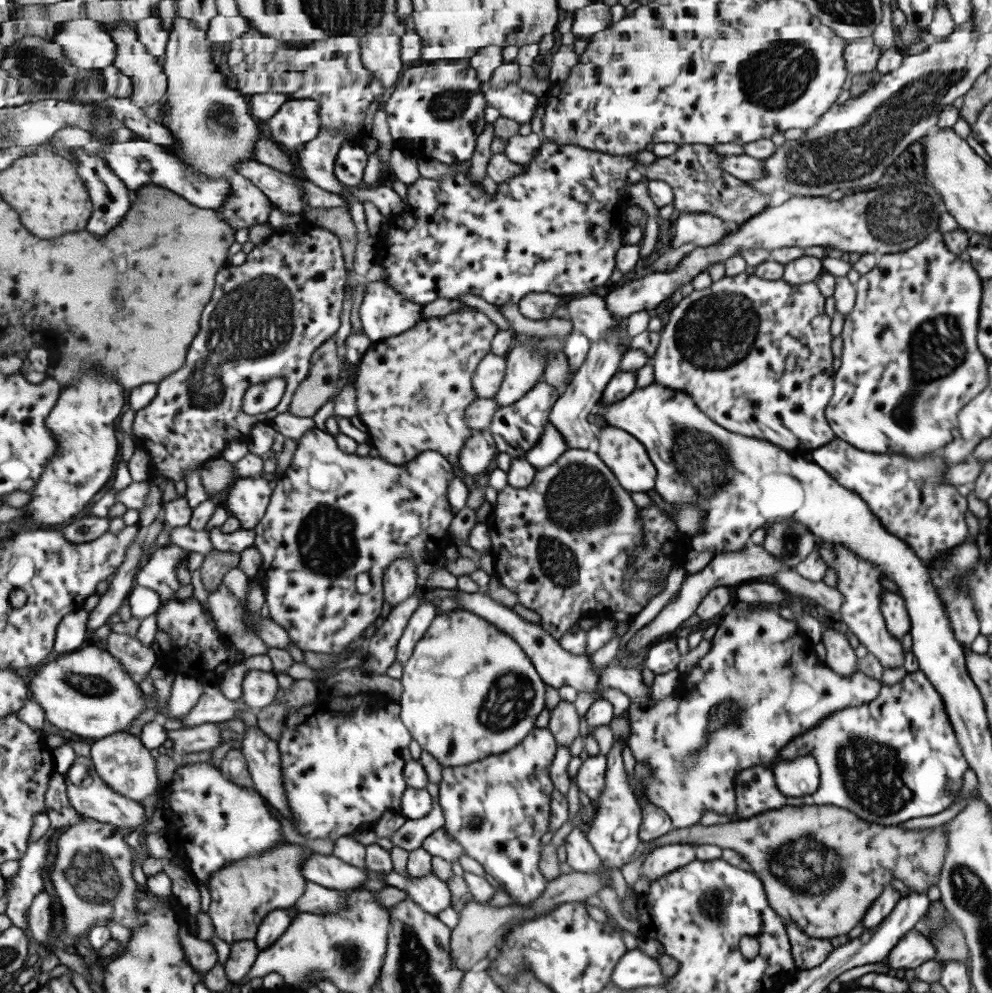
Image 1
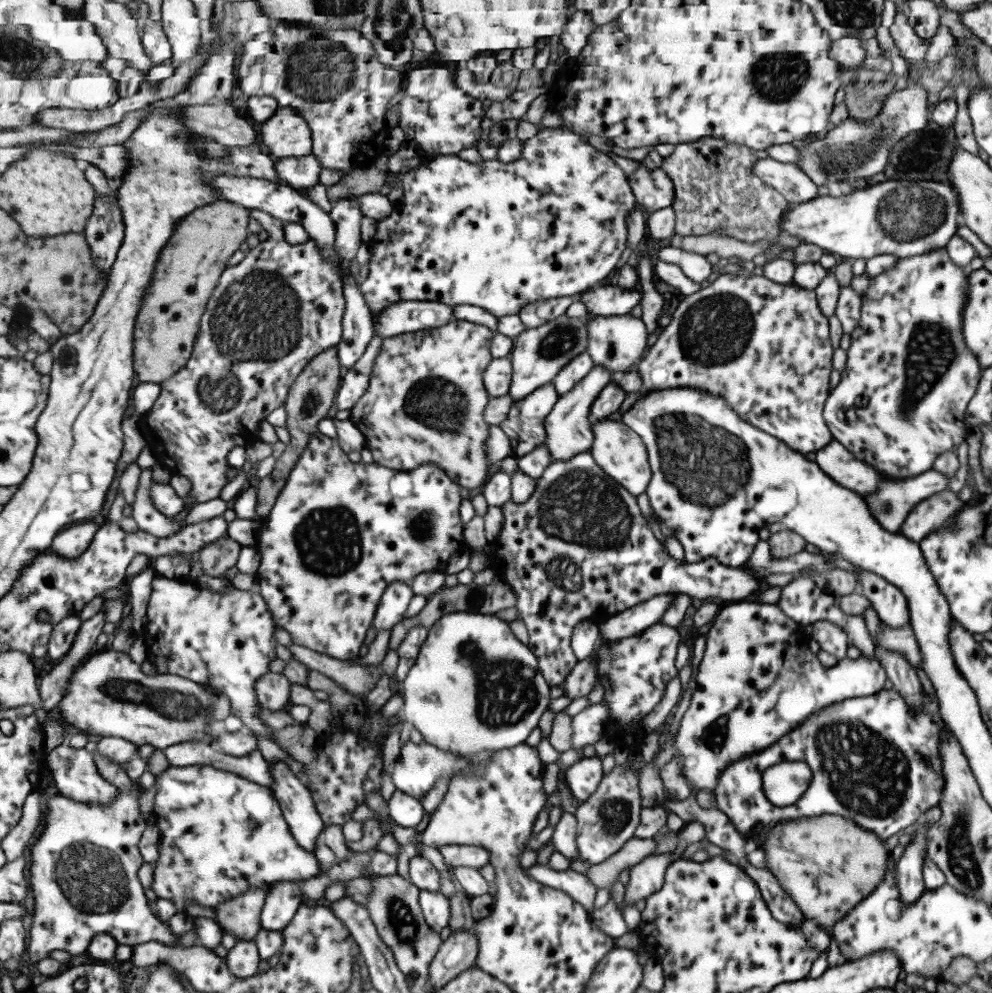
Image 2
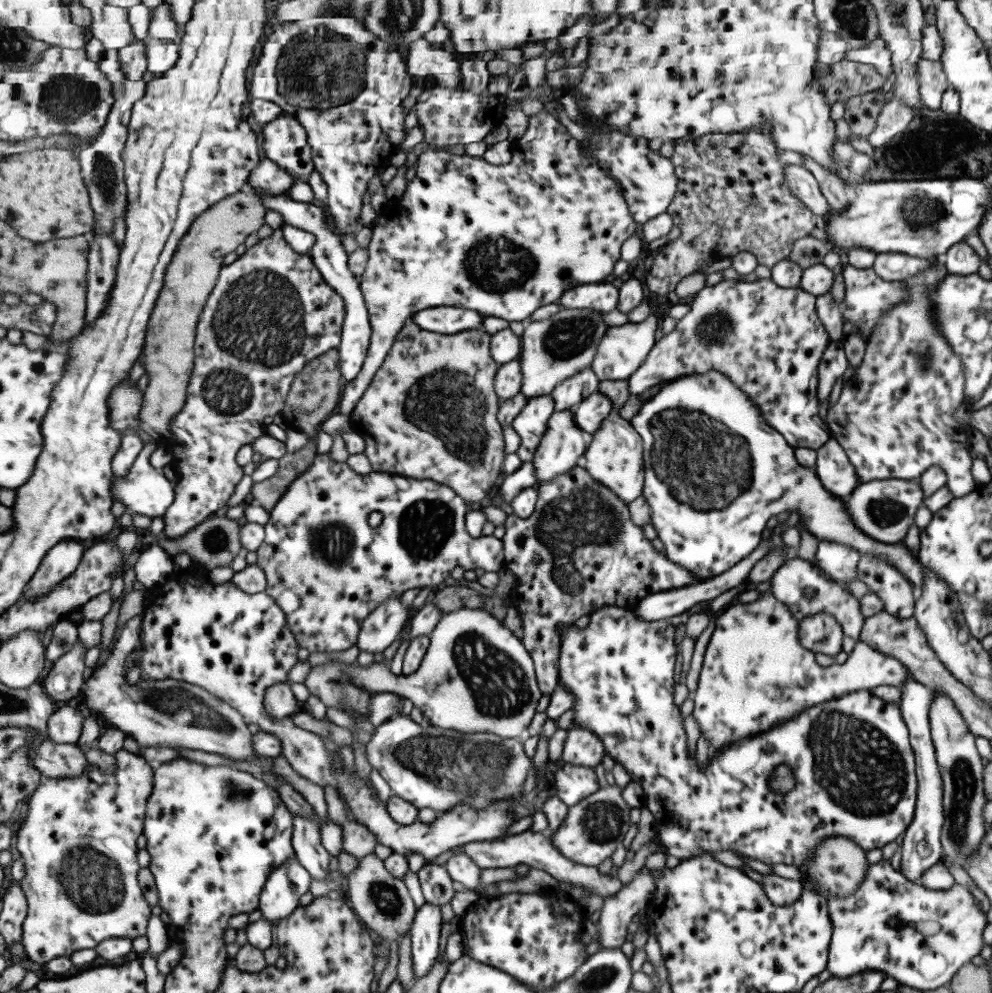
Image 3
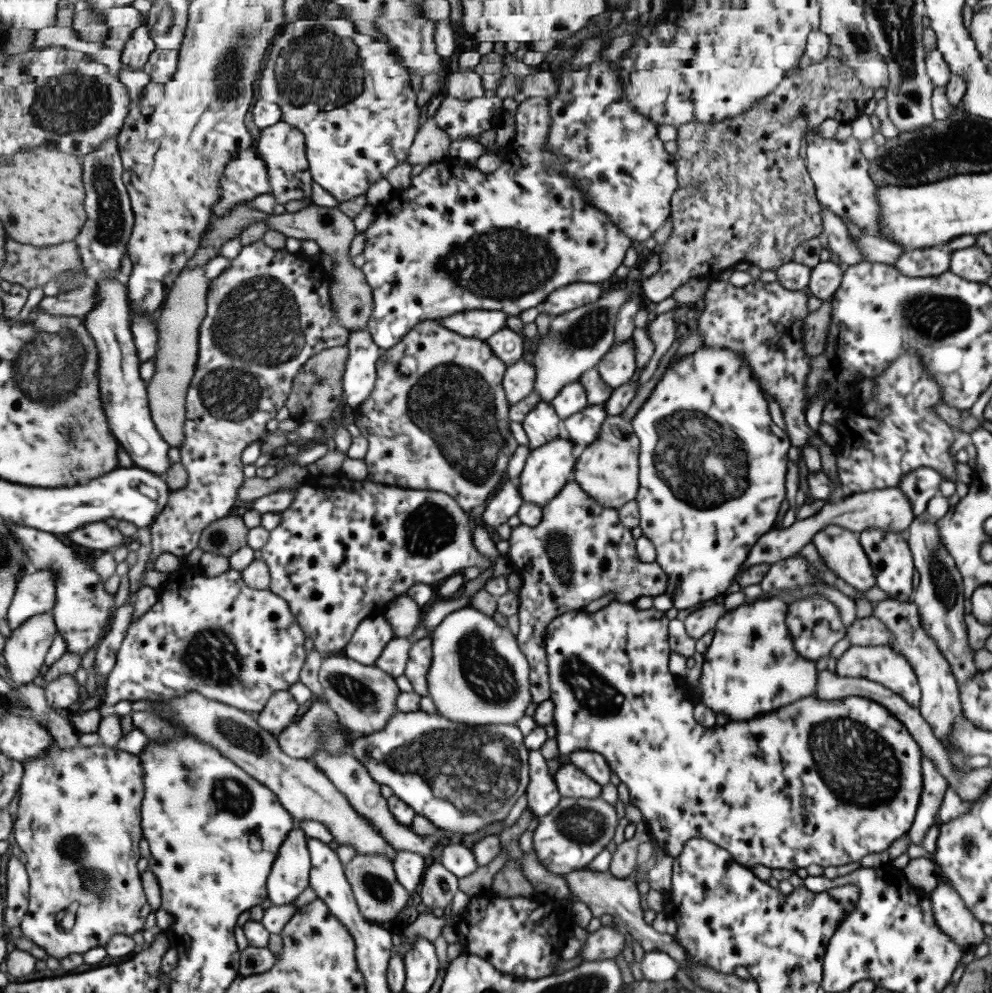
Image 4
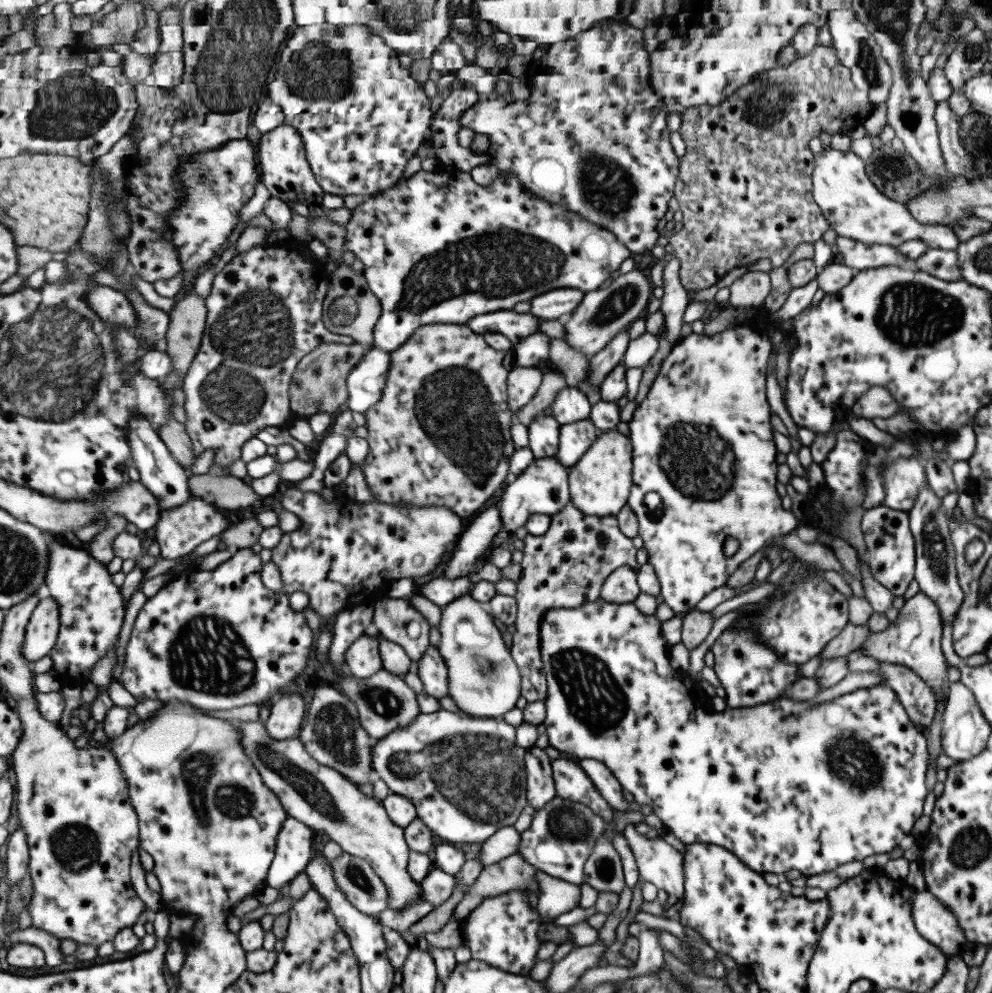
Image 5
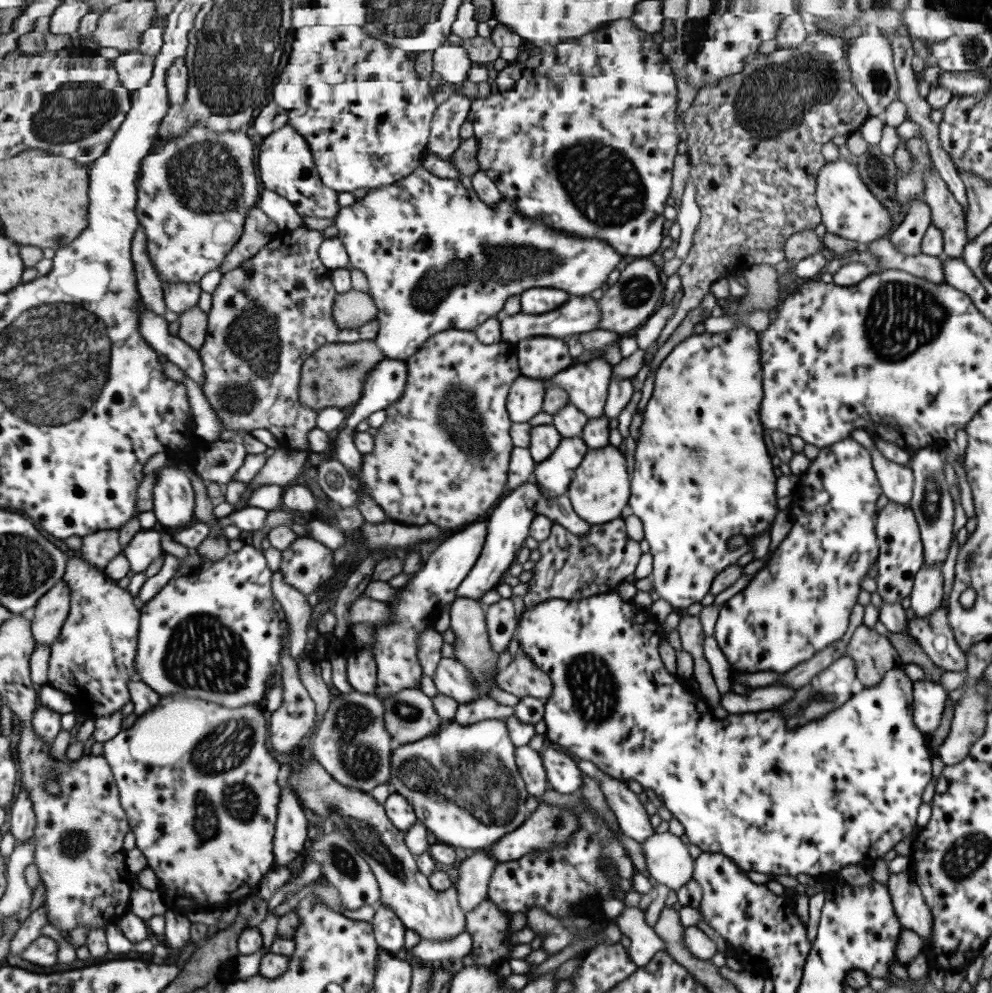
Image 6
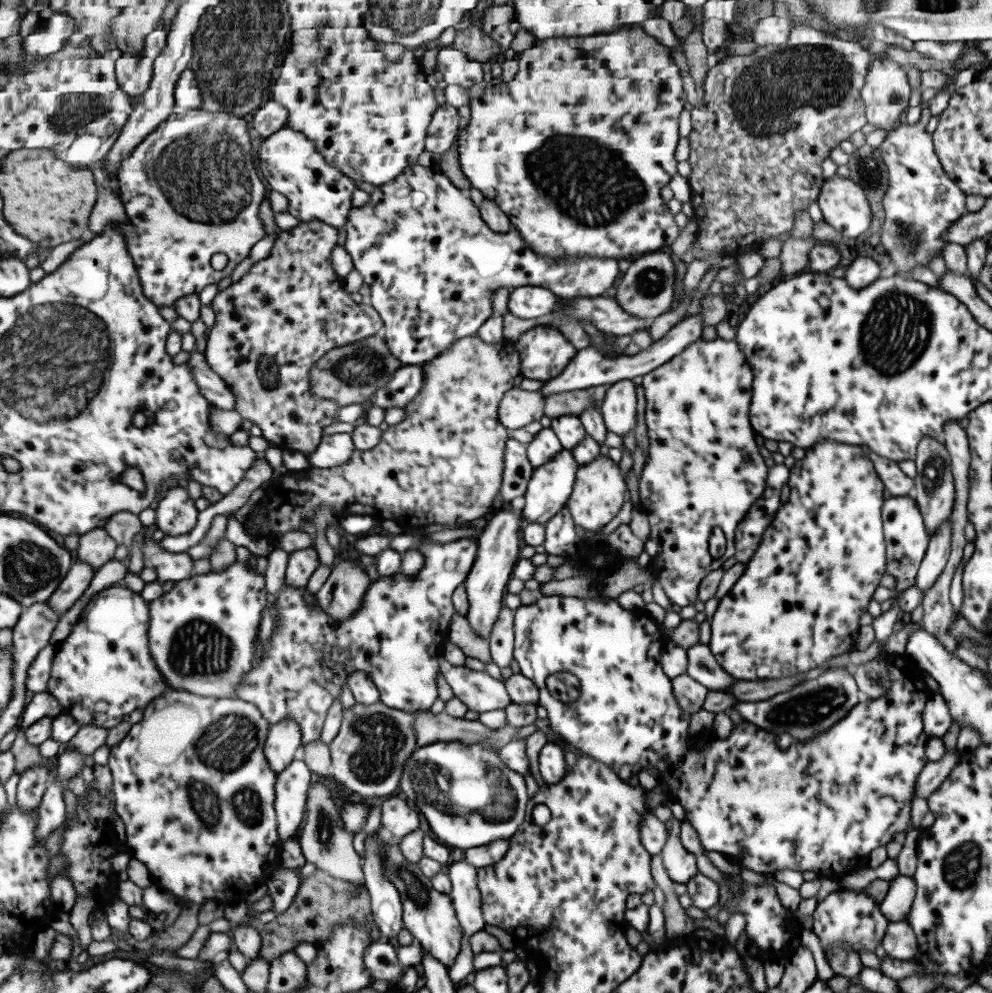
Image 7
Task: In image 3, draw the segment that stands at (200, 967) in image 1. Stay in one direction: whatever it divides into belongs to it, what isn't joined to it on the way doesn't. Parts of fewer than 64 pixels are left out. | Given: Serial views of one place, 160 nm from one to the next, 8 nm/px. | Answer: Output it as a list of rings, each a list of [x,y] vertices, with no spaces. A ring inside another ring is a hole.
[[[121,749],[114,755],[116,760],[116,771],[113,773],[103,773],[93,764],[88,766],[88,772],[83,776],[75,778],[51,778],[43,781],[36,791],[31,795],[27,804],[28,811],[26,818],[22,822],[17,834],[16,848],[21,853],[24,860],[24,877],[20,880],[26,897],[28,898],[28,915],[23,926],[22,945],[24,946],[24,958],[27,961],[39,963],[45,966],[55,958],[70,957],[73,952],[85,949],[96,949],[109,938],[129,938],[135,940],[137,936],[147,934],[147,924],[151,914],[151,903],[146,899],[145,892],[138,879],[138,874],[142,870],[139,862],[137,840],[144,834],[146,814],[148,811],[148,801],[154,792],[155,768],[147,762],[147,759],[127,750]]]

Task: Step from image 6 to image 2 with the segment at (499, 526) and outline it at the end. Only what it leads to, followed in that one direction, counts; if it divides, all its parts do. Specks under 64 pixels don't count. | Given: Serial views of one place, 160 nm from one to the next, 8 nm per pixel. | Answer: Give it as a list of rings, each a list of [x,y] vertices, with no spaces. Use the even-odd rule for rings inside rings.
[[[593,365],[569,392],[557,397],[544,420],[546,439],[543,445],[547,447],[549,458],[553,462],[567,462],[567,460],[589,451],[593,441],[589,409],[597,394],[601,392],[602,388],[605,388],[609,381],[610,372],[605,367]]]

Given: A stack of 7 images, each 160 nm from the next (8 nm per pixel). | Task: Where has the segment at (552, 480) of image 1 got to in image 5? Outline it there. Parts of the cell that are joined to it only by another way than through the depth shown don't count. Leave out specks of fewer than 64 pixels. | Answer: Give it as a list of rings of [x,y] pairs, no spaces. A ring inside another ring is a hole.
[[[567,501],[559,514],[550,517],[547,530],[541,535],[525,534],[520,578],[518,583],[518,617],[516,632],[510,646],[511,654],[519,667],[519,692],[526,702],[543,701],[546,697],[546,678],[539,650],[540,619],[550,608],[575,608],[599,598],[605,579],[615,568],[629,566],[634,572],[640,593],[659,595],[659,584],[652,566],[635,562],[631,539],[617,527],[613,516],[593,517],[583,515]]]

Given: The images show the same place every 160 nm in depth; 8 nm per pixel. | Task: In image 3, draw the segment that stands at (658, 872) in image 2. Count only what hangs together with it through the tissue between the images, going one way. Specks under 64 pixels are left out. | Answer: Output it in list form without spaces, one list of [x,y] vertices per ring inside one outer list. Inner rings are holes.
[[[641,866],[627,884],[603,899],[596,924],[599,949],[619,949],[632,930],[631,917],[646,906],[655,889],[652,872]]]

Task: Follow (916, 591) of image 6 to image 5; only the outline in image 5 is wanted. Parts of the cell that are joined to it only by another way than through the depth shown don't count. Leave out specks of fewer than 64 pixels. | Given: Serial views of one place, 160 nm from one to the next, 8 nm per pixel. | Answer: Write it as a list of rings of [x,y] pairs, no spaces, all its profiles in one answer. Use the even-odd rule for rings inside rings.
[[[919,591],[903,601],[896,618],[890,620],[883,631],[871,632],[867,642],[864,642],[859,650],[880,663],[901,665],[912,670],[923,682],[926,682],[935,697],[947,696],[948,666],[939,645],[941,625],[942,620],[935,603]]]

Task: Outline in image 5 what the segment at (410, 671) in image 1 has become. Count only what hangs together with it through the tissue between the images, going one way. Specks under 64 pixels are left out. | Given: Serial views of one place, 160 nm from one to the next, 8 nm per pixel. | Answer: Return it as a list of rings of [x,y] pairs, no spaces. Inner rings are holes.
[[[471,595],[444,607],[440,624],[440,653],[449,666],[450,697],[466,714],[475,718],[501,719],[519,700],[519,667],[505,644],[486,604]]]

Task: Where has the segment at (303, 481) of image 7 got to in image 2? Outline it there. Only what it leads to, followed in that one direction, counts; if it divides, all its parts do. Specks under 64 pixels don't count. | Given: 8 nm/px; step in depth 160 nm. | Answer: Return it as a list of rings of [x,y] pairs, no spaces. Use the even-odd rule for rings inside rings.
[[[453,319],[441,328],[406,332],[385,339],[382,352],[375,363],[375,370],[371,375],[369,388],[360,398],[360,401],[350,409],[352,412],[350,420],[365,435],[367,448],[373,452],[375,464],[406,473],[417,470],[423,465],[439,465],[439,468],[445,470],[447,475],[457,482],[461,488],[465,486],[465,488],[471,488],[471,490],[479,488],[479,486],[483,486],[491,480],[491,477],[489,477],[489,459],[487,459],[487,439],[490,435],[491,424],[486,421],[484,414],[492,397],[486,387],[485,374],[486,368],[494,360],[491,345],[495,335],[494,330],[484,324]]]

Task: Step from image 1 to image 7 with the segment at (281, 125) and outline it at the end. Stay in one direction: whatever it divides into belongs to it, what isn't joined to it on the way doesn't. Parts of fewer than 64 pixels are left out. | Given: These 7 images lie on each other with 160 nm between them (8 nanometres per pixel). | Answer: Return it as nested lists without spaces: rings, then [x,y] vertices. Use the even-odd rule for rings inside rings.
[[[283,128],[264,140],[258,153],[260,168],[271,190],[281,191],[289,199],[288,212],[301,222],[323,221],[343,228],[349,220],[350,210],[355,208],[353,192],[358,189],[355,180],[331,166],[315,149],[314,142],[301,132]]]

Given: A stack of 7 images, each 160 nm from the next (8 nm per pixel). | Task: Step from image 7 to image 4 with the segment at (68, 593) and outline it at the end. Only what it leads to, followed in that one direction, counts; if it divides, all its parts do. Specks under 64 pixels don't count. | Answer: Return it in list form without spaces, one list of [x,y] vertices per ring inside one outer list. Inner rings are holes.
[[[52,613],[37,614],[26,620],[12,631],[12,635],[5,643],[2,656],[6,661],[4,673],[8,678],[21,684],[34,682],[39,675],[42,675],[46,668],[46,658],[50,652],[51,645],[58,633],[58,626]]]

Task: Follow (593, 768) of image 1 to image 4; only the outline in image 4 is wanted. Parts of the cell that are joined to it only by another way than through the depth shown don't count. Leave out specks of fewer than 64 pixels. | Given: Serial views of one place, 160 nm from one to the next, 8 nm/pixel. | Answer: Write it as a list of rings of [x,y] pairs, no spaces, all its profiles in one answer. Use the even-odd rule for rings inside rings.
[[[571,763],[561,764],[552,779],[563,798],[594,799],[601,792],[601,787],[594,780]]]

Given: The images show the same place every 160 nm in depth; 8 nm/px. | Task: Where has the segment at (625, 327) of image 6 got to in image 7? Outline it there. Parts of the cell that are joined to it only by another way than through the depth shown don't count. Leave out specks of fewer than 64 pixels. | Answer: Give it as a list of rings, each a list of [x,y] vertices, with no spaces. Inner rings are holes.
[[[667,249],[640,255],[630,262],[620,281],[615,286],[616,303],[631,316],[652,320],[668,311],[673,298],[673,263]]]

